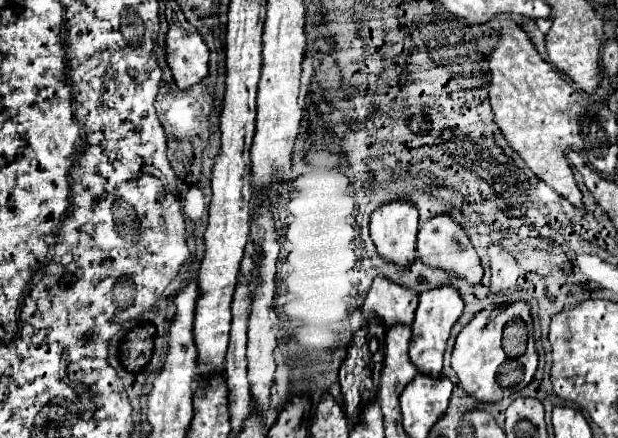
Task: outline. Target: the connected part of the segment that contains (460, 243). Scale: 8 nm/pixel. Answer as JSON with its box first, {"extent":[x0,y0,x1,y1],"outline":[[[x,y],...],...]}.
{"extent":[416,215,484,283],"outline":[[[436,215],[432,217],[428,223],[424,223],[418,231],[418,247],[416,251],[422,257],[422,263],[432,265],[432,267],[440,267],[446,271],[452,271],[456,275],[460,275],[462,279],[470,281],[470,283],[480,283],[482,275],[484,275],[484,267],[482,261],[474,249],[474,245],[470,243],[470,237],[466,235],[466,231],[448,215]]]}

